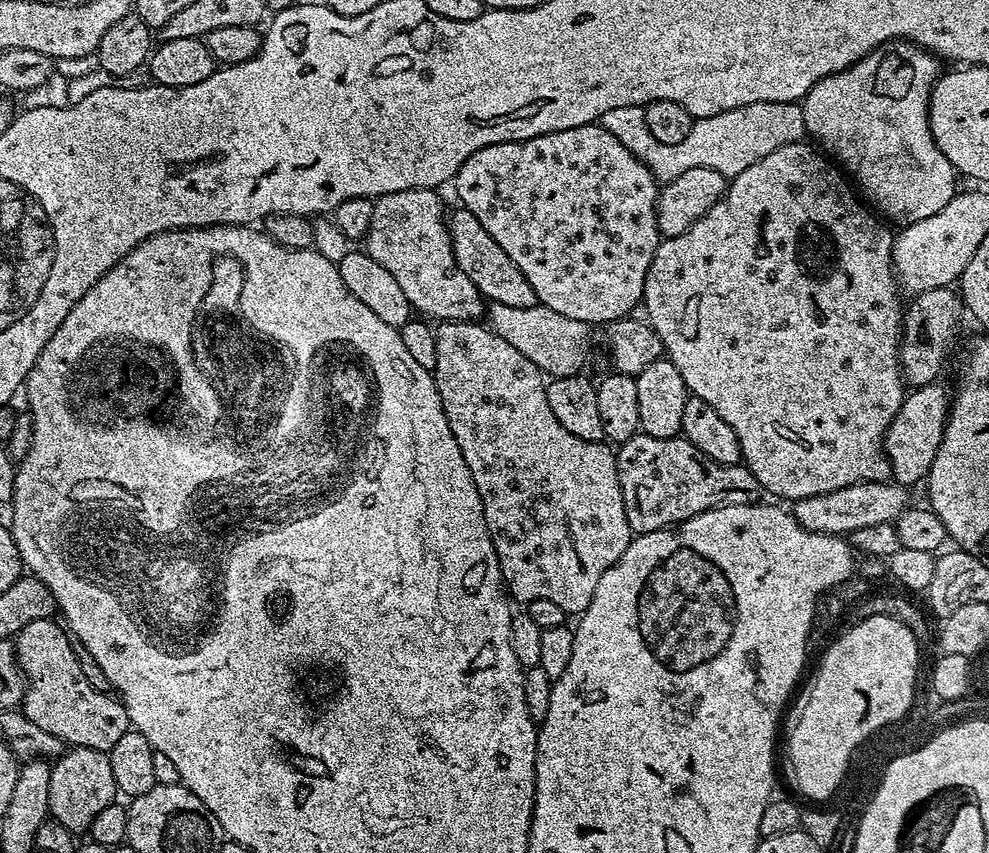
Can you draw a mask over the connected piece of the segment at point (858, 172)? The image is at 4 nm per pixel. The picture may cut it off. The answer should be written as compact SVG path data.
M890 40L879 44L844 72L822 78L802 101L805 133L813 136L811 139L847 173L859 195L896 226L922 222L922 218L938 214L958 191L958 173L946 154L938 150L928 121L928 99L941 75L940 64L941 61L925 48L906 40Z

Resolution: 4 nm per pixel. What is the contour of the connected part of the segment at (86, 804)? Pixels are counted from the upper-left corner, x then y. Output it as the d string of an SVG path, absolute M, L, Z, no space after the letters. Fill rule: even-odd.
M69 747L64 755L52 764L50 774L50 806L51 819L57 820L64 828L72 832L91 829L94 818L106 810L117 799L114 770L110 770L107 752L99 752L93 748Z

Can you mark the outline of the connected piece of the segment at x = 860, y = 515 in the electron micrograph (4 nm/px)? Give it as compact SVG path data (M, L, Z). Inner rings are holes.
M866 482L842 486L842 490L830 490L830 494L816 494L814 498L802 498L791 505L792 517L806 530L821 532L827 536L847 537L854 530L866 526L878 526L882 522L894 522L910 500L903 487L895 482Z

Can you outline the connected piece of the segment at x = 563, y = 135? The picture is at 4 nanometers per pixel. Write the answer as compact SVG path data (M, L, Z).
M599 123L587 124L574 126L570 130L542 134L529 140L486 146L470 154L470 158L462 162L458 174L454 177L455 184L459 203L466 210L470 210L470 214L474 214L474 218L478 218L482 226L486 226L486 234L490 234L490 238L494 238L494 242L498 242L498 246L502 246L502 250L510 254L510 262L514 262L514 266L518 266L518 270L526 274L526 282L534 286L534 294L539 303L545 304L550 310L558 310L558 314L566 314L566 318L578 318L578 322L586 322L593 326L607 326L613 320L623 320L629 314L635 313L632 312L635 308L637 311L641 307L646 274L650 270L650 262L654 262L654 254L662 239L656 217L658 181L646 165L638 162L638 158L634 158L634 154L630 154L630 150L626 150L626 146L622 146L622 142L614 138L614 134L610 134L610 130L600 127Z

